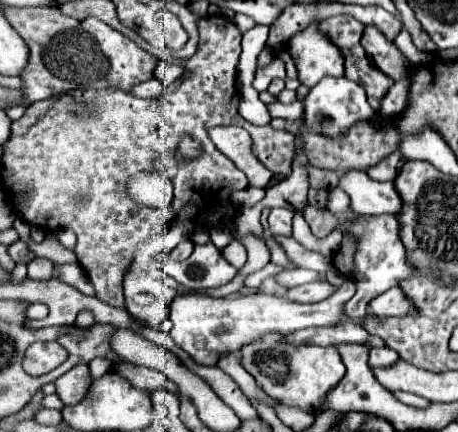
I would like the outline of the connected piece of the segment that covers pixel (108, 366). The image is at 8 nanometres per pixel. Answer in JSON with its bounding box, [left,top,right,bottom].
[88,358,114,378]

